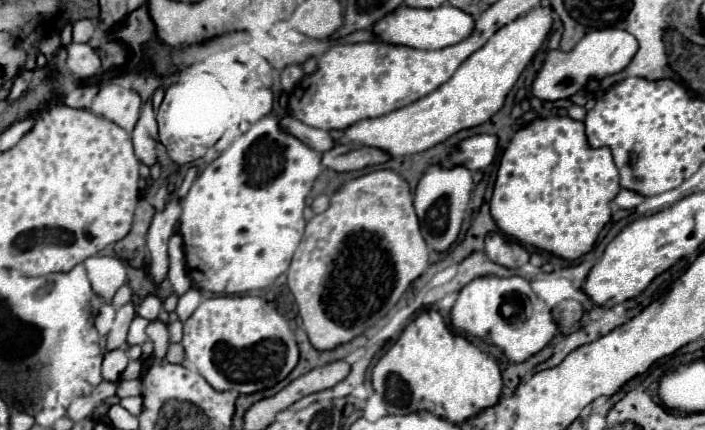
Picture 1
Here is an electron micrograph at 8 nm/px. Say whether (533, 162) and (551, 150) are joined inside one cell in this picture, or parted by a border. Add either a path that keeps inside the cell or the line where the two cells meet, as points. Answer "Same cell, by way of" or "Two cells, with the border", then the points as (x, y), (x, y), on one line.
Same cell, by way of (542, 160)

